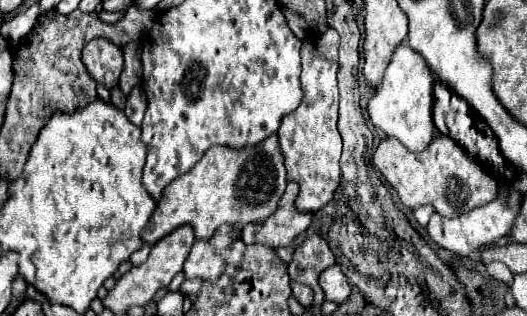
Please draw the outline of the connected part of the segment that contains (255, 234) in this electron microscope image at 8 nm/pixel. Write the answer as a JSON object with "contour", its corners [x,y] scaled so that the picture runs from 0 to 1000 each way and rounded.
{"contour":[[[546,579],[543,611],[535,617],[528,661],[501,699],[501,706],[474,706],[474,718],[463,718],[459,763],[467,775],[493,769],[509,775],[516,788],[550,775],[569,737],[577,737],[588,706],[588,674],[569,674],[558,649],[558,630],[565,623],[565,579]]]}

